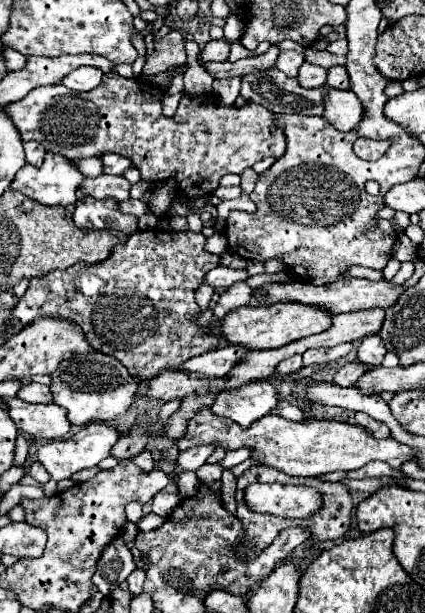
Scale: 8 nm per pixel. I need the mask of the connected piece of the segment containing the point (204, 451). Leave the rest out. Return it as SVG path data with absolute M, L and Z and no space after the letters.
M209 443L209 445L195 445L189 451L179 453L173 477L177 477L177 473L181 473L181 469L183 471L197 471L207 461L207 457L215 451L215 447L217 445L213 445L213 443Z

